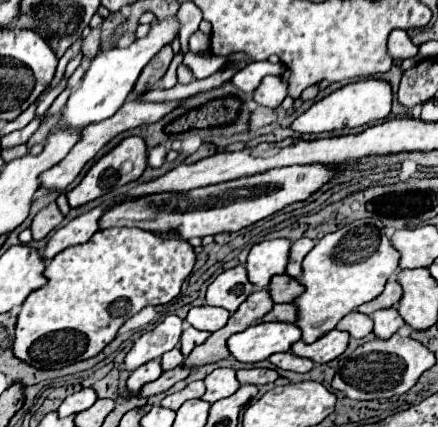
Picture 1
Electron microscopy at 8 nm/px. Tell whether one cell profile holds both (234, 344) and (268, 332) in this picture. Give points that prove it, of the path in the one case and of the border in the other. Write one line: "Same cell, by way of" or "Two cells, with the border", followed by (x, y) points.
Same cell, by way of (260, 340)

